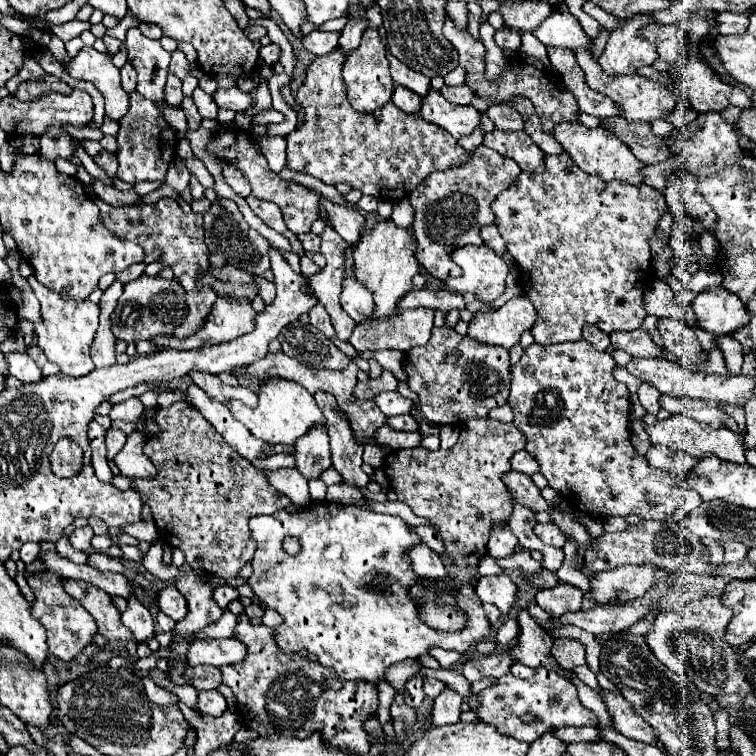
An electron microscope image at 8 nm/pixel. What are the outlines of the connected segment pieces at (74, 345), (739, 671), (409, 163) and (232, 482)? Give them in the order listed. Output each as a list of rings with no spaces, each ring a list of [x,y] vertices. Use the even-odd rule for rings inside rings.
[[[30,276],[28,282],[40,302],[42,320],[36,324],[38,346],[44,350],[48,360],[60,366],[62,374],[66,376],[84,376],[92,372],[94,364],[90,358],[90,344],[98,328],[98,314],[100,314],[98,304],[94,304],[90,298],[72,300],[72,296],[62,296],[60,292],[52,292],[50,288],[44,288],[34,276]]]
[[[704,596],[690,604],[678,606],[676,610],[658,614],[652,622],[652,630],[646,634],[646,644],[666,668],[688,676],[704,694],[718,698],[740,692],[740,696],[746,696],[752,692],[752,684],[748,684],[744,666],[740,666],[730,644],[722,640],[730,616],[732,612],[722,606],[720,596]]]
[[[334,48],[330,54],[312,60],[306,68],[306,80],[296,94],[296,104],[304,110],[304,118],[302,128],[286,136],[286,168],[316,176],[324,184],[348,182],[362,194],[396,202],[406,198],[430,172],[470,162],[470,152],[454,136],[448,136],[444,128],[426,122],[422,116],[406,114],[392,102],[370,114],[356,112],[346,98],[342,80],[344,60],[344,50]]]
[[[182,400],[174,402],[170,408],[156,408],[156,424],[160,428],[160,436],[146,438],[144,454],[150,456],[152,464],[160,472],[154,480],[134,480],[134,490],[148,502],[158,526],[158,536],[172,548],[180,548],[190,568],[214,574],[218,578],[236,578],[240,568],[250,562],[256,552],[256,542],[252,540],[248,520],[252,516],[284,510],[290,504],[290,498],[270,486],[264,470],[254,468],[246,458],[230,448],[216,428],[212,428],[212,424],[208,424],[208,420],[192,408],[192,404]]]

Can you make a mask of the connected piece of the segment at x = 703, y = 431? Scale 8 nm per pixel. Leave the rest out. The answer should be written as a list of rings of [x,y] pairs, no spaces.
[[[672,414],[666,420],[658,420],[654,426],[646,426],[646,432],[648,432],[652,444],[666,446],[666,448],[670,448],[674,452],[686,452],[692,458],[714,454],[714,456],[718,456],[722,460],[728,460],[728,462],[736,462],[736,464],[746,462],[742,438],[738,434],[734,434],[728,428],[710,428],[706,424],[700,424],[700,422],[692,420],[692,418],[688,418],[686,414]]]

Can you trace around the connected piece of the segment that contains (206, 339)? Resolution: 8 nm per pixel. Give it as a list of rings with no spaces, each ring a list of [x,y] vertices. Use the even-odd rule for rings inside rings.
[[[218,298],[216,304],[212,304],[210,314],[204,320],[204,328],[200,328],[196,334],[188,338],[176,338],[176,336],[154,336],[152,342],[158,350],[198,350],[204,346],[218,346],[222,342],[234,340],[238,336],[244,336],[252,332],[254,328],[254,316],[256,310],[252,304],[244,300],[224,300]]]

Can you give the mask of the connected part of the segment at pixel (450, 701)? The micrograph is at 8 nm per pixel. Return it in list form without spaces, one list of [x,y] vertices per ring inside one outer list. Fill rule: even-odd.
[[[444,688],[434,700],[432,724],[434,726],[456,724],[460,720],[460,706],[462,706],[462,696],[450,688]]]

